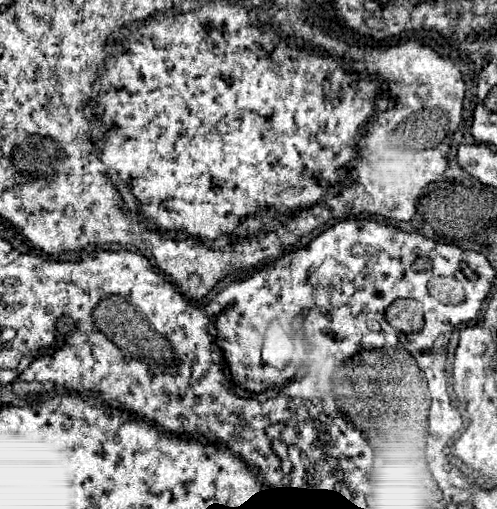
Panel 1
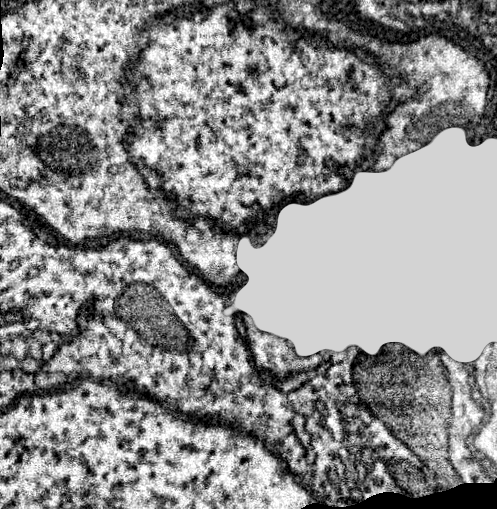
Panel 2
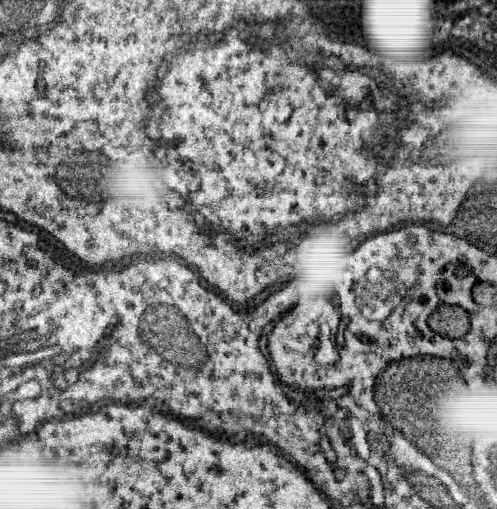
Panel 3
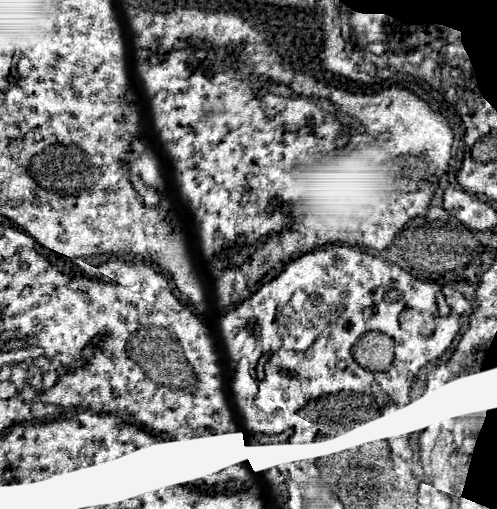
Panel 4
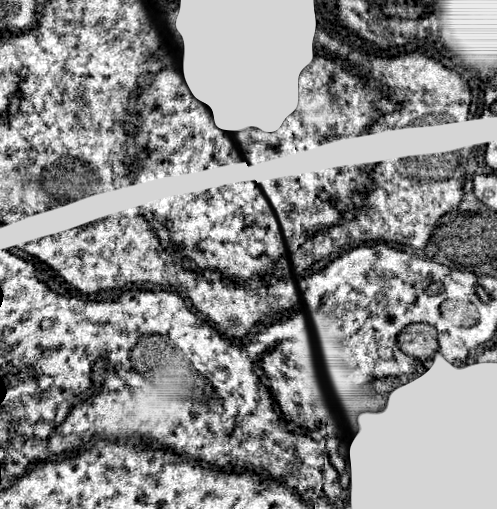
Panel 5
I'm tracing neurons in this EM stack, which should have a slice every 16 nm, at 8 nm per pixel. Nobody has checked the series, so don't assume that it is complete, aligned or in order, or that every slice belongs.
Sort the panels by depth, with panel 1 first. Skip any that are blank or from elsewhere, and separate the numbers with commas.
1, 5, 2, 4, 3

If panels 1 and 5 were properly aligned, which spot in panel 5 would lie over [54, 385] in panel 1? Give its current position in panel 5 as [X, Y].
[92, 436]

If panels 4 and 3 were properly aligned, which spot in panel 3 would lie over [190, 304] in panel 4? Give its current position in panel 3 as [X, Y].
[218, 292]

